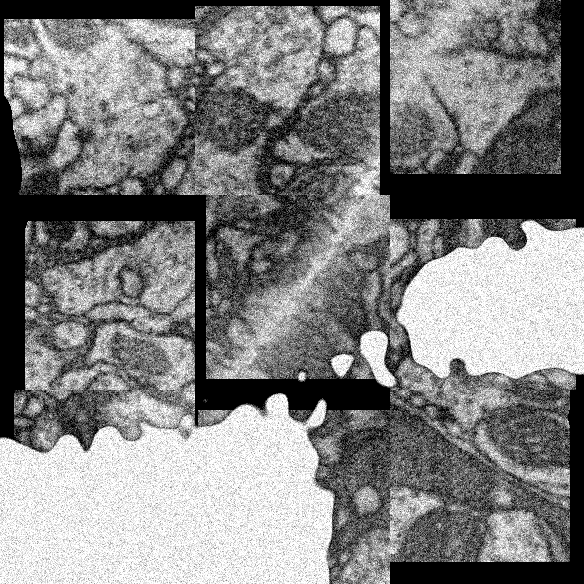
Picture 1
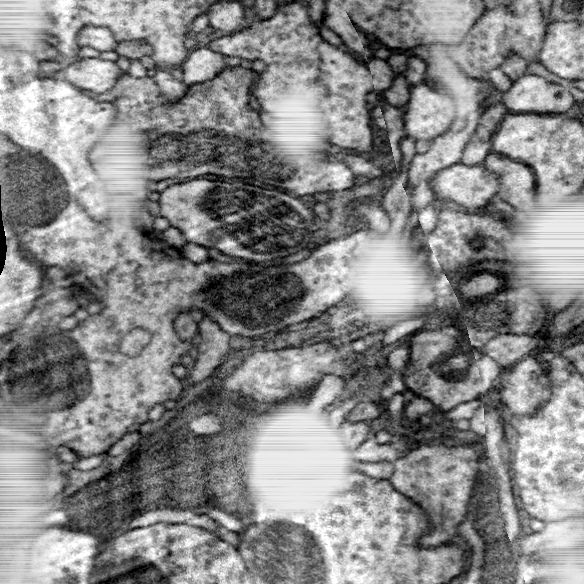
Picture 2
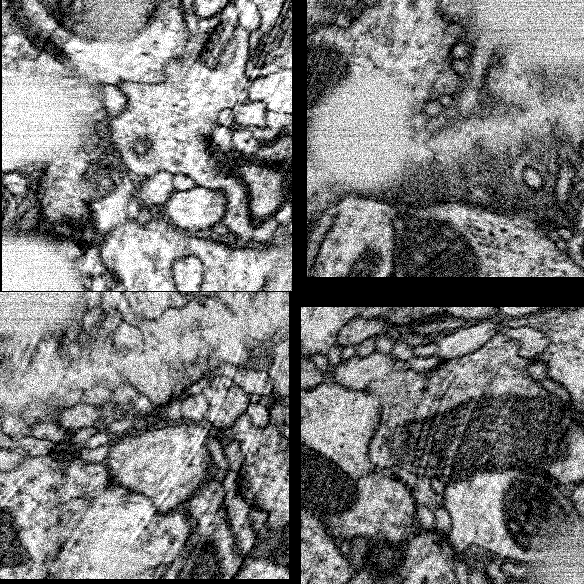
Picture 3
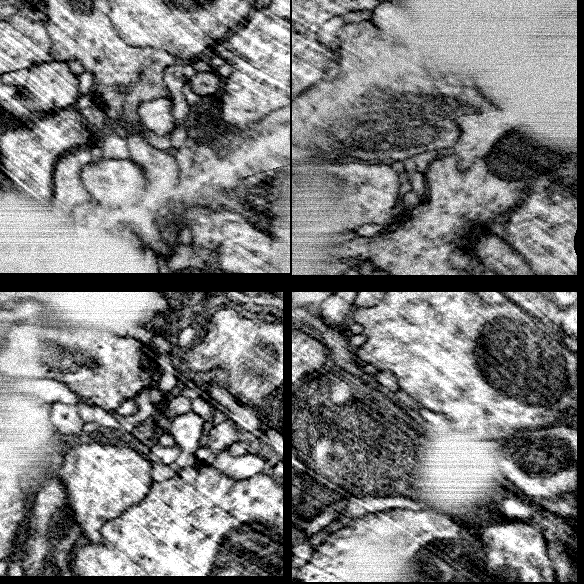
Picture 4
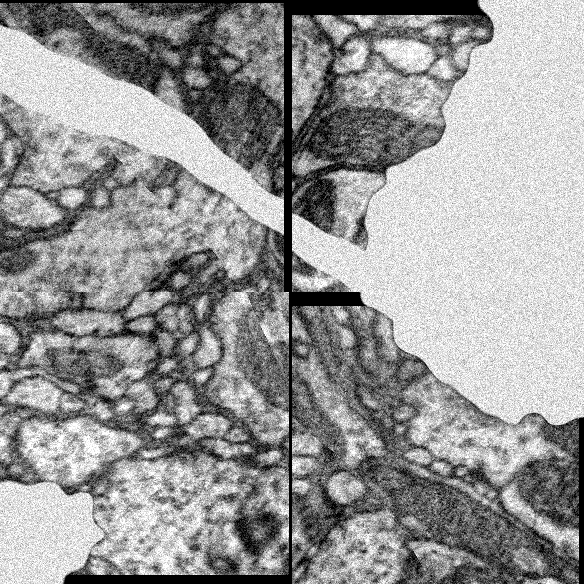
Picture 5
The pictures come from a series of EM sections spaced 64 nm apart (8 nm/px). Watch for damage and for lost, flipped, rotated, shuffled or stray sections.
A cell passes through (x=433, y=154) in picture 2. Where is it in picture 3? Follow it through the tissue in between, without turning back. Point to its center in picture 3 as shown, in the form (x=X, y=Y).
(x=156, y=191)

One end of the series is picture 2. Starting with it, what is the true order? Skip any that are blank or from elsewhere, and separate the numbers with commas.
2, 4, 3, 1, 5

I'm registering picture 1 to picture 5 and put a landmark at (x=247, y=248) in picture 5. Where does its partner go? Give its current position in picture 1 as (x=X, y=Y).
(x=273, y=195)

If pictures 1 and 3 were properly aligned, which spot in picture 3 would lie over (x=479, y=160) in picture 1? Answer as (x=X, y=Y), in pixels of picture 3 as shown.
(x=356, y=477)

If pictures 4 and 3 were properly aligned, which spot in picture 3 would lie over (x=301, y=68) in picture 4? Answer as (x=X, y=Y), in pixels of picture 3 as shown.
(x=563, y=365)

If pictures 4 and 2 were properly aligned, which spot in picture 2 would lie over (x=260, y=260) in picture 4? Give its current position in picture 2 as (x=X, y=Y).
(x=299, y=295)

